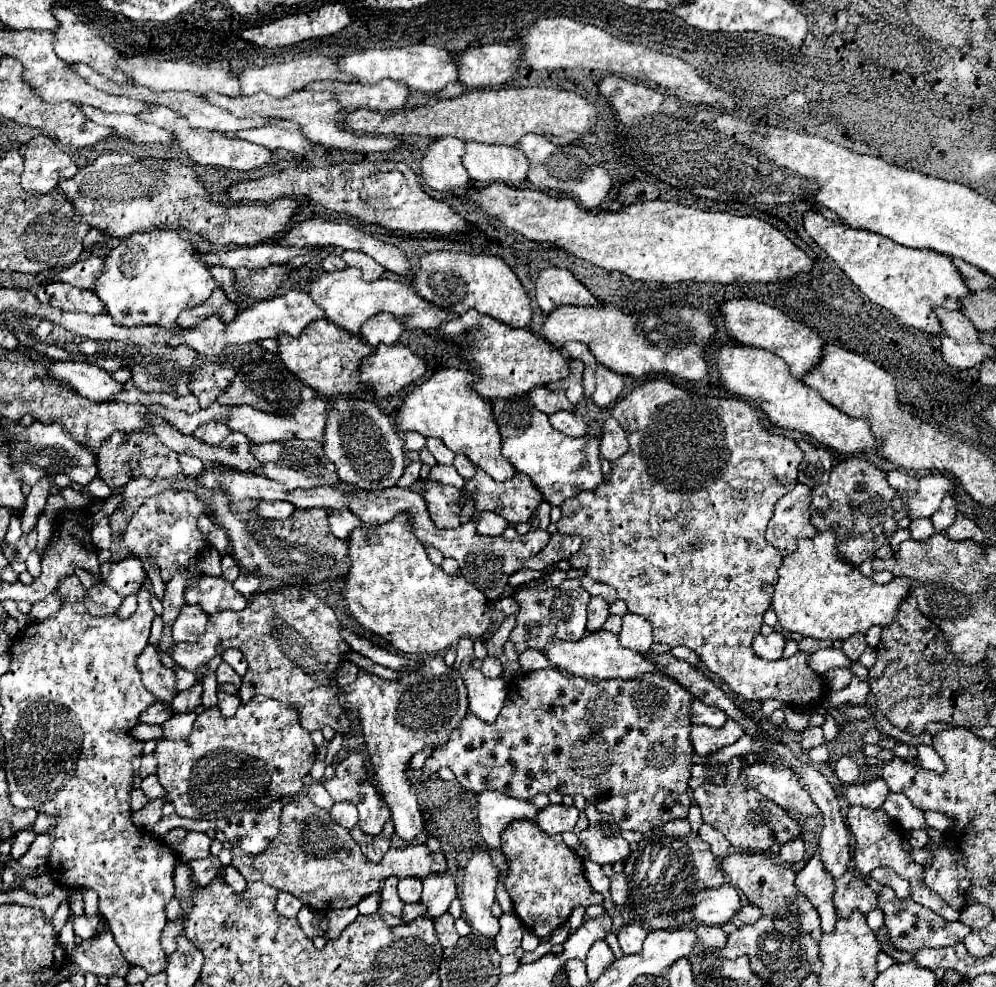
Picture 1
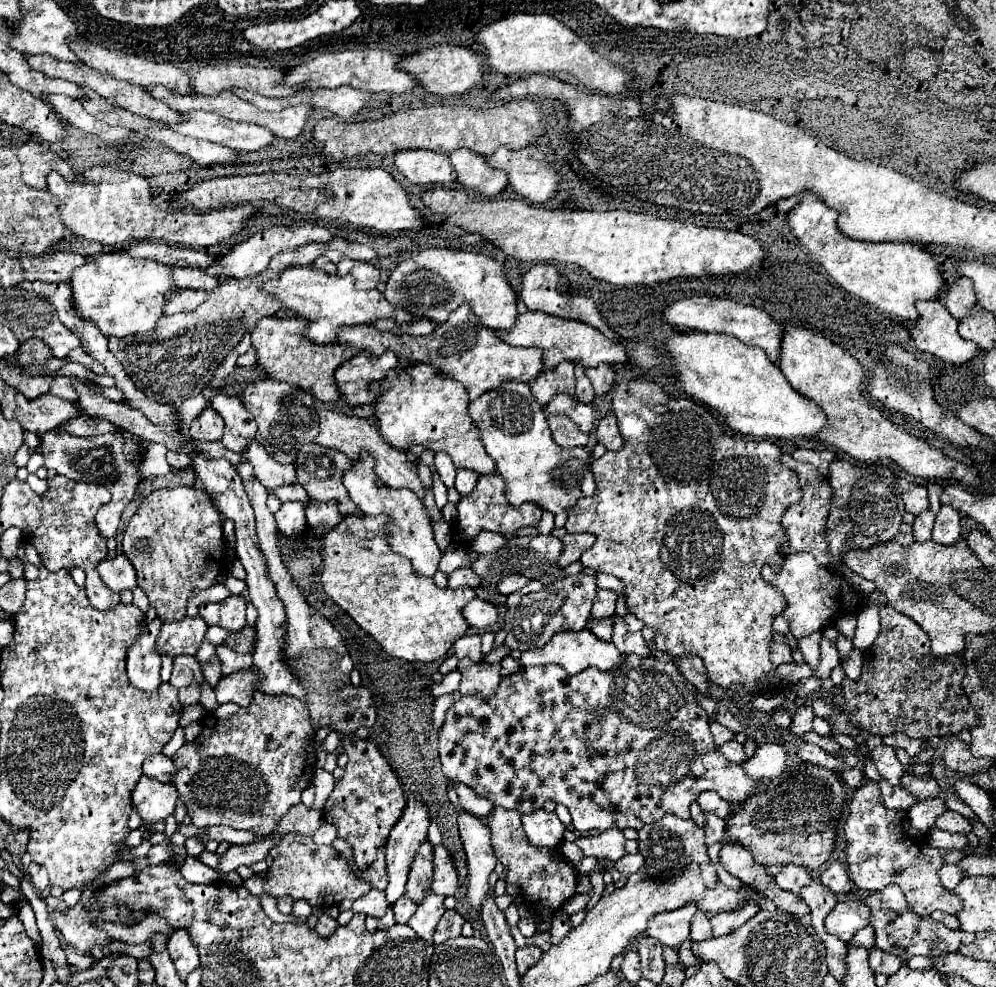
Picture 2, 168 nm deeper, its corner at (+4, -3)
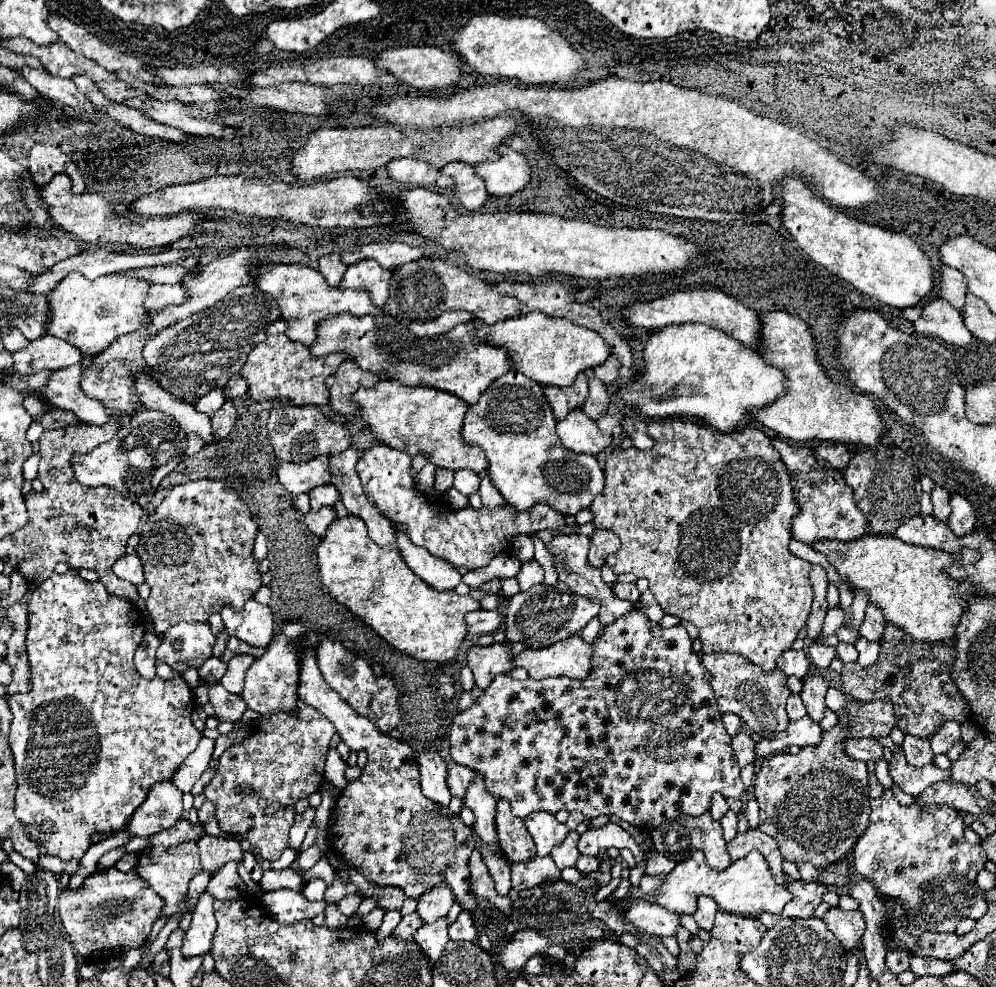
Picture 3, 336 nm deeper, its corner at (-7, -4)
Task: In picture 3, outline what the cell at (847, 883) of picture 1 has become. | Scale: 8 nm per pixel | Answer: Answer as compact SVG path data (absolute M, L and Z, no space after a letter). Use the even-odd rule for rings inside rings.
M829 908L823 914L823 922L827 924L827 930L835 934L835 938L843 944L845 950L851 950L865 932L865 920L859 910L845 912L841 908Z

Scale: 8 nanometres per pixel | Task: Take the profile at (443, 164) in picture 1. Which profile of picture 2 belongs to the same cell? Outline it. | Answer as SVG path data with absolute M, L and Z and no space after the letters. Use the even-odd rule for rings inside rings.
M428 149L398 151L394 165L414 185L448 187L456 183L456 169L448 163L446 153Z

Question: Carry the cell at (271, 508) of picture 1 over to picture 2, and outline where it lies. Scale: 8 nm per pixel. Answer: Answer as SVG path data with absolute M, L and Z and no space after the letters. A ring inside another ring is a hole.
M284 503L280 511L274 513L276 519L276 529L284 535L298 533L306 527L306 517L304 517L304 505L300 503Z

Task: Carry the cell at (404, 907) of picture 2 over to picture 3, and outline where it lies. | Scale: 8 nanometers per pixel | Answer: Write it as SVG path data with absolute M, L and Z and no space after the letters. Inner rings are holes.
M413 912L413 914L407 914L407 916L401 918L401 922L399 922L399 926L395 928L393 934L395 934L395 938L407 942L407 940L413 940L415 932L417 932L421 926L423 926L423 922L421 922L419 914Z

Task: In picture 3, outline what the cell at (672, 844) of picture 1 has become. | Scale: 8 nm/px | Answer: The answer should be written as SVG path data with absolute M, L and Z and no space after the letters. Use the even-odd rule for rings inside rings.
M707 812L707 814L701 814L701 816L687 816L687 814L681 814L677 818L671 818L671 820L665 820L659 828L655 828L651 832L651 840L653 840L653 846L659 854L671 858L671 860L687 860L695 850L703 850L705 856L707 856L707 862L717 868L717 870L725 870L729 864L731 864L731 858L725 850L725 840L723 840L723 832L721 832L721 824L717 820L713 820L713 816Z

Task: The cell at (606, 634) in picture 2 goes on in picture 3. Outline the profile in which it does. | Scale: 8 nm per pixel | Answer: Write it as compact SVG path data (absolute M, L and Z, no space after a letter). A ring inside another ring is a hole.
M593 618L581 632L579 632L579 636L585 640L585 642L593 642L597 636L599 636L599 632L603 630L603 626L601 626L601 622L597 620L597 618Z

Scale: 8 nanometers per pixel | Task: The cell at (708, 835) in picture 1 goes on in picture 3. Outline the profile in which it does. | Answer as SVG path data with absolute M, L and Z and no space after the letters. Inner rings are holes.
M729 810L723 818L721 818L721 826L723 826L723 836L725 842L731 842L737 836L737 814L733 810Z

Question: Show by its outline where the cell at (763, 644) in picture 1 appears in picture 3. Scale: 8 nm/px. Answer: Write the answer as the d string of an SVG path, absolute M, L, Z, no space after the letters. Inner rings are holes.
M787 650L779 656L777 660L777 668L785 674L785 676L797 676L797 678L805 678L809 672L809 658L803 650Z

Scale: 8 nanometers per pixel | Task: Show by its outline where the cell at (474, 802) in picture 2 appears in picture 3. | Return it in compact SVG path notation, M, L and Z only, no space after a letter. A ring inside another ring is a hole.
M451 764L447 772L447 788L451 790L453 796L465 796L465 790L469 786L469 780L475 776L475 772L467 766Z

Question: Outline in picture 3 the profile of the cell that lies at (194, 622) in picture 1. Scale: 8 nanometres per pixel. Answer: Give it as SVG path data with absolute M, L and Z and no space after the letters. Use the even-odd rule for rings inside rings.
M181 622L165 632L157 658L169 664L177 674L183 674L189 668L199 668L211 658L213 644L215 636L209 624Z

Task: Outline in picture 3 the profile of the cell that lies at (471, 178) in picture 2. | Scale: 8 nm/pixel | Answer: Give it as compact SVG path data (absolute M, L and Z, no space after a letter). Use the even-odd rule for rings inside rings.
M451 162L441 172L455 180L453 194L455 194L455 200L461 208L477 210L489 198L489 194L485 190L485 184L483 184L481 178L475 176L473 166L463 164L463 162Z

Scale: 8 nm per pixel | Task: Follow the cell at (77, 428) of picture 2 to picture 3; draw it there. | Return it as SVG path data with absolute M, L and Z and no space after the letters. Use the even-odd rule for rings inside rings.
M49 408L47 414L39 416L39 422L43 424L43 428L53 430L53 428L63 428L63 426L71 426L71 424L79 424L79 418L69 412L69 410L59 410L59 408Z

